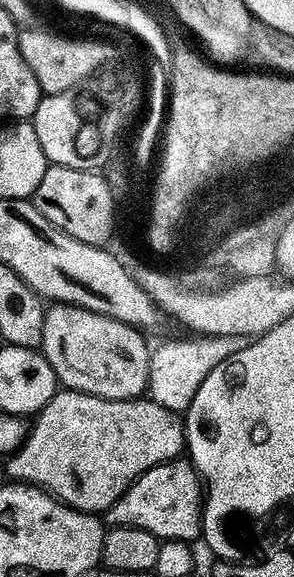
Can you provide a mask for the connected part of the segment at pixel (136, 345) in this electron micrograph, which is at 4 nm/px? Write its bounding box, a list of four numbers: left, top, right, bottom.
[40,302,152,399]

